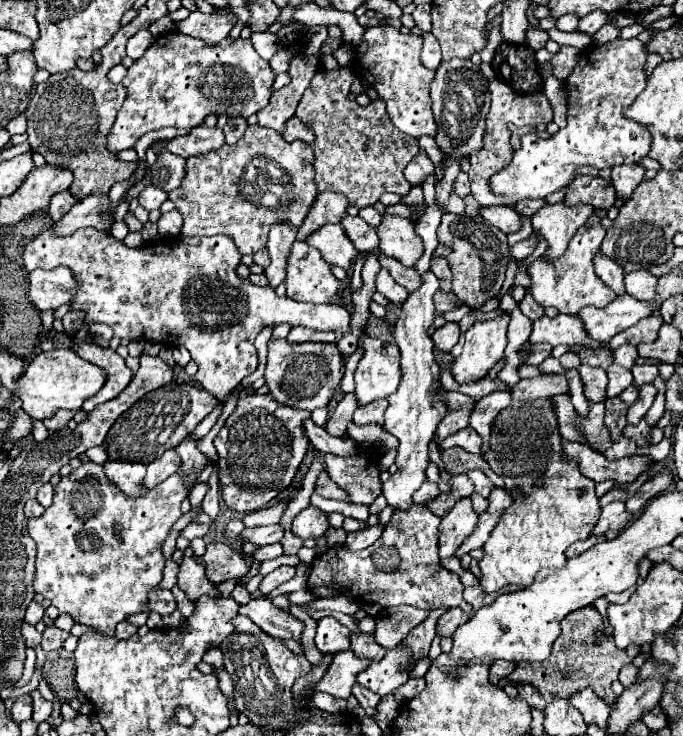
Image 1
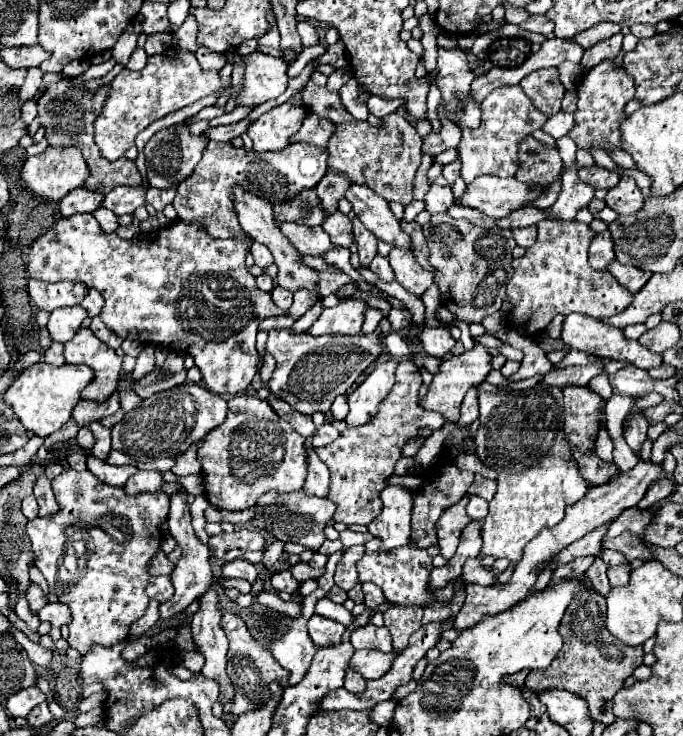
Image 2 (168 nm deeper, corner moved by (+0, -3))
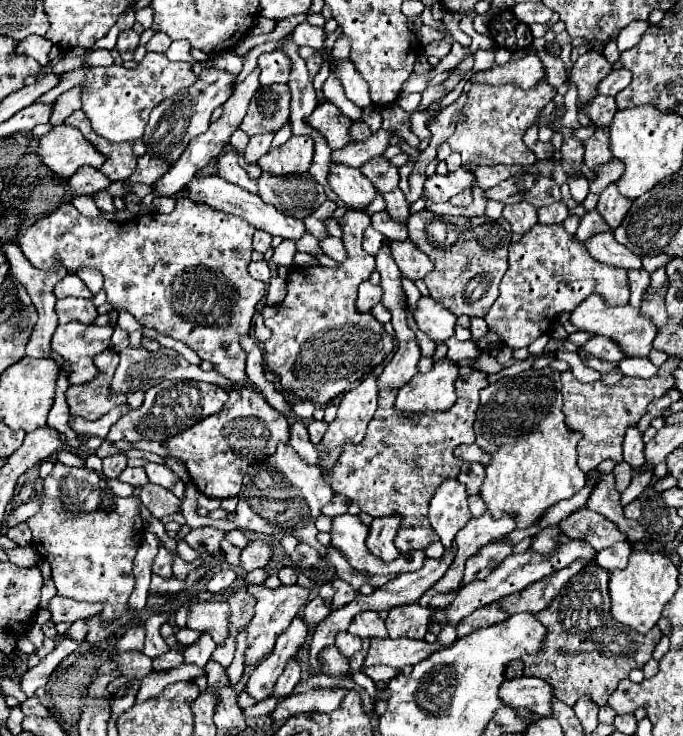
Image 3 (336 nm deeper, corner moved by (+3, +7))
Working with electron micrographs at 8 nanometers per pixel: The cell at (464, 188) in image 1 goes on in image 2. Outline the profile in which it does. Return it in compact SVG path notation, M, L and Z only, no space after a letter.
M456 160L456 162L452 162L452 164L446 164L444 166L444 170L442 170L442 176L448 180L448 184L452 186L456 180L458 180L458 176L460 176L460 160Z

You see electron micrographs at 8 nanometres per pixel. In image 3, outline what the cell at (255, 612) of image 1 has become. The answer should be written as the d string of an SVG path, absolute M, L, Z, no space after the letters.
M289 660L289 664L285 666L285 672L279 676L271 696L273 698L287 698L287 696L291 696L293 688L297 686L297 682L301 678L301 672L303 672L303 668L295 660Z

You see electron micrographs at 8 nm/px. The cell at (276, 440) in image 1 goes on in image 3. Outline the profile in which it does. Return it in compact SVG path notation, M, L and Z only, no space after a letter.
M237 388L229 392L225 408L199 424L193 424L181 434L175 434L163 442L169 458L177 458L187 466L187 472L197 486L209 498L231 498L241 490L245 470L263 460L277 448L277 444L289 442L289 420L271 408L261 392L253 388Z

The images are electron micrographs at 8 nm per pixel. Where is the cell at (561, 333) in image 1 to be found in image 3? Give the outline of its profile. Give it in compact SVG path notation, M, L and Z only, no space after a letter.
M597 294L589 296L589 300L585 300L585 304L579 304L579 308L571 314L571 322L579 330L613 338L623 348L625 356L649 356L649 352L653 348L653 338L657 336L657 326L651 322L649 316L643 316L639 308L633 308L631 304L609 306Z

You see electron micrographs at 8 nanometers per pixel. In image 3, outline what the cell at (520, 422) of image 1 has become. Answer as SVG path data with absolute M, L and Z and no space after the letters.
M551 366L503 376L481 390L475 436L477 444L491 454L491 464L485 468L481 498L493 516L515 516L517 528L535 526L549 506L571 498L585 486L587 476L577 466L575 452L581 434L565 424L561 404L559 372Z

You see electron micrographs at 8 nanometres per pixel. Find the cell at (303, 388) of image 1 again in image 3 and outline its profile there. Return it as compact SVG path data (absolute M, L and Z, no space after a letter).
M349 210L341 218L341 230L343 230L343 246L347 250L347 260L341 262L337 268L327 266L293 266L289 268L287 278L287 294L279 304L279 310L273 318L265 320L265 326L271 330L271 338L263 344L265 350L265 364L267 370L271 370L275 376L279 376L281 386L289 392L299 396L301 400L311 400L315 404L329 404L333 398L349 392L355 382L363 378L363 374L371 374L373 368L377 368L393 350L395 338L385 332L383 324L373 318L373 314L361 314L355 306L357 300L357 286L365 280L369 280L371 272L375 270L373 256L363 252L361 238L363 230L371 224L369 216L365 212Z

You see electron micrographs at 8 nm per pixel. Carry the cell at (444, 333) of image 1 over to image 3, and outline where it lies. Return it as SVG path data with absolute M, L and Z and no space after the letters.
M429 296L419 298L413 318L415 318L419 330L423 330L435 342L443 342L455 334L457 316Z

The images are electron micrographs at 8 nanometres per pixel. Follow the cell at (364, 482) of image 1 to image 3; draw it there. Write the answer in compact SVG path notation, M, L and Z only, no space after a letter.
M471 372L467 376L461 376L455 384L457 402L453 404L453 408L449 408L447 412L429 412L425 416L401 416L401 414L397 414L397 410L393 408L397 392L393 392L389 388L381 390L379 392L379 408L377 408L379 416L375 416L369 422L363 442L357 444L357 448L345 448L345 452L341 454L341 460L337 460L333 472L325 474L333 492L343 494L345 498L349 498L349 502L361 506L361 510L367 512L369 516L377 518L377 516L405 514L405 518L401 518L401 524L397 530L397 550L401 554L407 554L411 550L423 550L431 542L439 540L439 536L435 534L435 530L431 528L429 518L427 518L429 500L433 498L433 492L437 490L437 486L445 478L457 478L457 472L461 472L463 462L459 458L455 458L453 450L459 444L475 442L473 422L475 422L475 412L479 408L479 390L485 386L489 386L485 372Z

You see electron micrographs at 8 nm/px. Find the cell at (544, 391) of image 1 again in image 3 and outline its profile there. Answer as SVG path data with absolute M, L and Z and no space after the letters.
M595 336L595 338L591 338L585 346L581 346L579 350L579 356L583 356L583 354L593 354L595 358L601 358L601 360L609 360L609 362L619 362L621 358L625 358L625 354L621 352L621 348L613 342L613 340L609 340L609 338L605 338L605 336Z

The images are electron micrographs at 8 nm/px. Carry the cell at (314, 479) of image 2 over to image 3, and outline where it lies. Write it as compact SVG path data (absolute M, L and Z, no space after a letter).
M297 420L289 426L289 432L291 432L289 444L297 450L297 454L301 454L301 458L309 460L309 464L317 464L317 450L315 450L315 446L311 444L311 440L307 436L305 424L301 420Z

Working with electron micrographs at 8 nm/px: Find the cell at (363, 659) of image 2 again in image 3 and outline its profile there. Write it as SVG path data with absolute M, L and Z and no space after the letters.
M373 638L369 656L365 658L365 666L385 664L403 670L405 666L415 666L417 662L425 660L433 652L443 650L441 644L429 644L425 640L411 640L411 638Z

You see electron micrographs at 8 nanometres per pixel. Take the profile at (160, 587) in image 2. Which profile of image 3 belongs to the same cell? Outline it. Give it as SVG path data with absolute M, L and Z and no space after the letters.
M159 540L159 554L155 556L153 572L157 572L159 576L173 576L171 566L173 566L173 554L171 554L171 552L163 546L163 542Z

